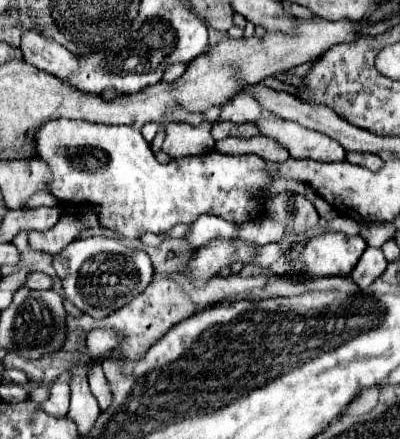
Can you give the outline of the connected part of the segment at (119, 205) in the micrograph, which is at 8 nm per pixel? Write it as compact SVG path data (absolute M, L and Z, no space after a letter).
M66 118L50 120L36 130L36 158L48 164L52 172L48 190L60 200L64 208L96 206L100 226L116 232L118 236L124 236L126 240L136 240L144 232L166 234L174 224L192 224L200 214L222 216L234 224L254 220L260 216L262 196L274 180L264 172L266 162L254 154L226 156L212 150L196 156L176 158L170 164L160 164L140 130Z

